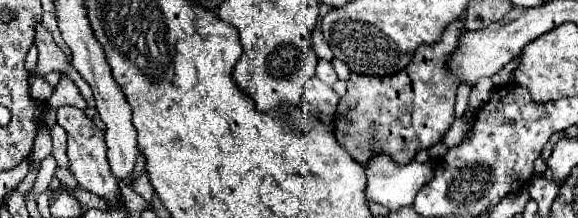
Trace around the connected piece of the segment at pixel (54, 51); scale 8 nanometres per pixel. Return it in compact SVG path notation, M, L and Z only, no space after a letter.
M35 24L35 46L39 50L39 66L37 74L45 76L49 70L57 70L71 78L87 102L88 107L95 107L92 90L82 76L67 62L61 48L53 42L53 36L43 28L43 24Z

